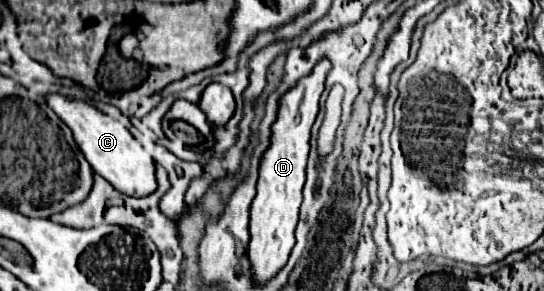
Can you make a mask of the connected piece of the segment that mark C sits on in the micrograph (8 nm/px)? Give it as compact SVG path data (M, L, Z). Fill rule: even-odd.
M49 94L47 104L73 130L75 142L85 154L87 162L93 166L93 170L107 182L111 182L119 192L135 198L145 198L145 194L153 194L153 190L157 190L153 158L121 122L109 118L87 102L65 98L59 94Z

